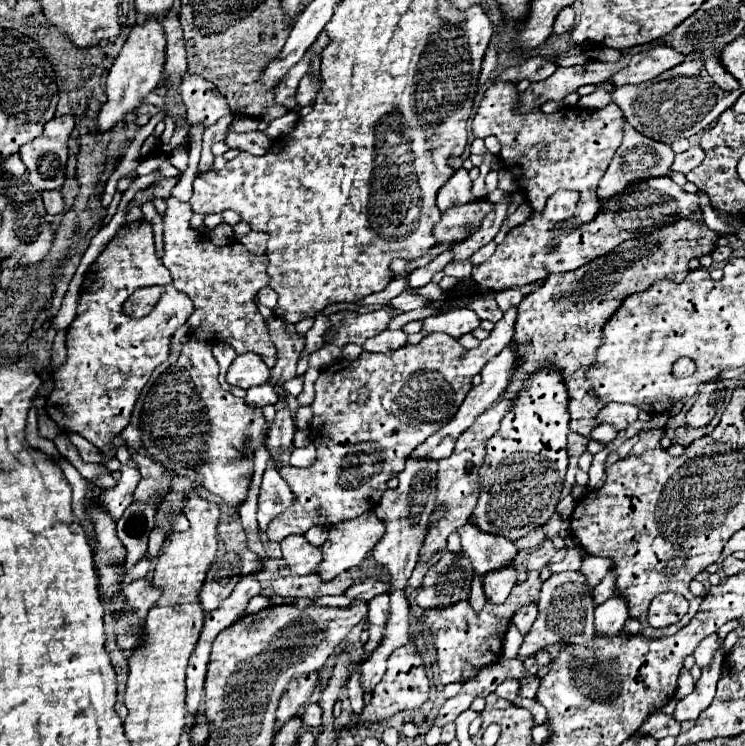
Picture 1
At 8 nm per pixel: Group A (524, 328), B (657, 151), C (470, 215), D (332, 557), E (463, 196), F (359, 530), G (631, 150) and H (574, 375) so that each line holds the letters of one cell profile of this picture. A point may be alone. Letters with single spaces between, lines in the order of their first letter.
A H
B G
C
D F
E

